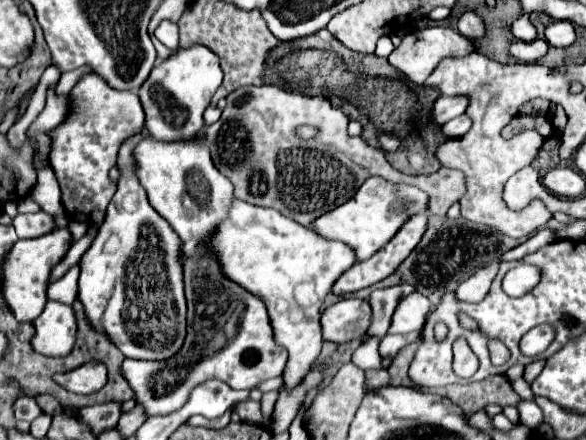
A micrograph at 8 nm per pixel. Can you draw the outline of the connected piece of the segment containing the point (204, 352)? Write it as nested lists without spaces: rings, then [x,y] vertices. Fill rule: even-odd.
[[[199,132],[191,140],[177,140],[177,142],[159,142],[153,138],[143,138],[133,150],[133,160],[135,160],[135,174],[147,192],[149,204],[171,224],[171,228],[183,240],[183,252],[187,258],[183,266],[183,274],[185,274],[185,296],[187,296],[187,308],[189,308],[187,336],[179,354],[167,360],[127,360],[127,358],[123,360],[121,376],[127,380],[127,384],[135,392],[135,402],[143,406],[147,418],[169,416],[185,406],[195,386],[207,380],[221,380],[233,390],[253,390],[261,382],[281,376],[287,362],[287,350],[275,344],[273,330],[271,330],[269,316],[263,302],[255,298],[253,294],[247,294],[241,286],[235,286],[233,282],[223,280],[217,260],[203,250],[205,238],[215,230],[215,226],[223,218],[227,218],[227,210],[233,200],[231,182],[223,178],[223,174],[219,174],[211,162],[209,150],[205,146],[205,132]],[[225,326],[239,326],[233,340],[225,340]]]

